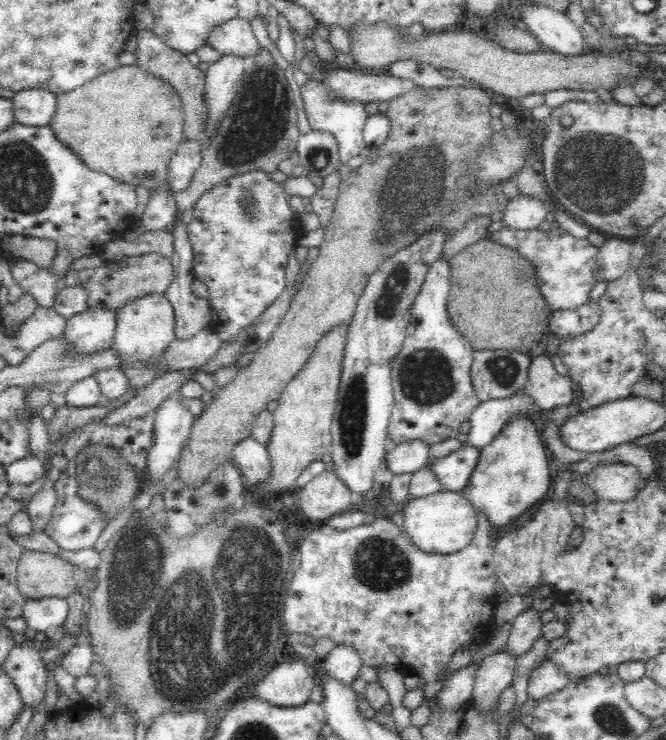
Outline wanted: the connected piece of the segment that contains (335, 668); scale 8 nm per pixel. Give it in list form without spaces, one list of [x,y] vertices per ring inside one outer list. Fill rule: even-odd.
[[[336,643],[322,659],[324,672],[348,685],[359,676],[360,667],[364,665],[360,651],[348,643]]]

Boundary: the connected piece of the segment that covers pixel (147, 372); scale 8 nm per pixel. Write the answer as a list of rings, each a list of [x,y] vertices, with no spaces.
[[[148,294],[136,298],[116,312],[116,326],[109,350],[119,356],[119,368],[127,380],[127,392],[138,392],[158,376],[171,370],[162,367],[162,356],[175,338],[172,305],[163,294]]]

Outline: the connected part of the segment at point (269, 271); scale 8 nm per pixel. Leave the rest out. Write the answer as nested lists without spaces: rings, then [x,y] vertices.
[[[262,171],[243,172],[215,184],[200,195],[193,208],[192,220],[187,224],[187,237],[192,247],[191,272],[206,286],[211,308],[208,327],[222,342],[234,340],[242,328],[260,318],[270,304],[284,292],[284,273],[289,256],[296,250],[301,227],[298,215],[292,210],[289,195],[281,183],[272,181]]]

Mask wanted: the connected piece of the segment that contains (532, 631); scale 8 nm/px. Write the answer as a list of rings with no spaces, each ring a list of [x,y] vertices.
[[[526,607],[511,620],[511,628],[507,639],[508,651],[512,651],[516,658],[519,654],[530,650],[533,642],[542,633],[542,611],[534,607]]]

